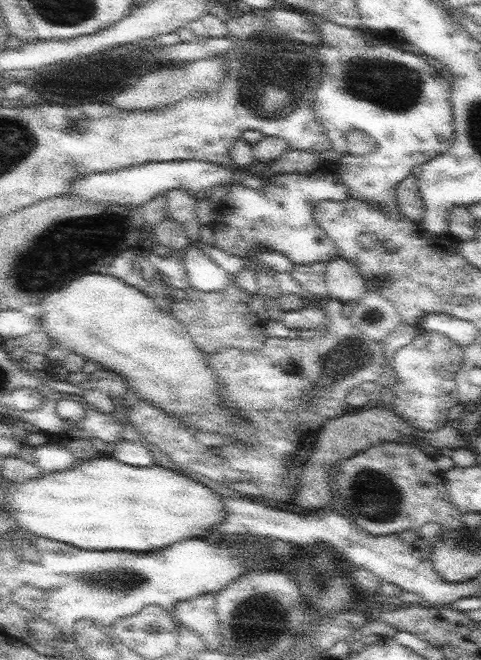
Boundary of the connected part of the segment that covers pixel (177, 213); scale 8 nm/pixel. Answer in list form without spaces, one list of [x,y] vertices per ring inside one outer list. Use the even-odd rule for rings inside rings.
[[[182,189],[167,192],[167,217],[182,224],[191,243],[200,241],[200,224],[196,214],[199,196]]]

